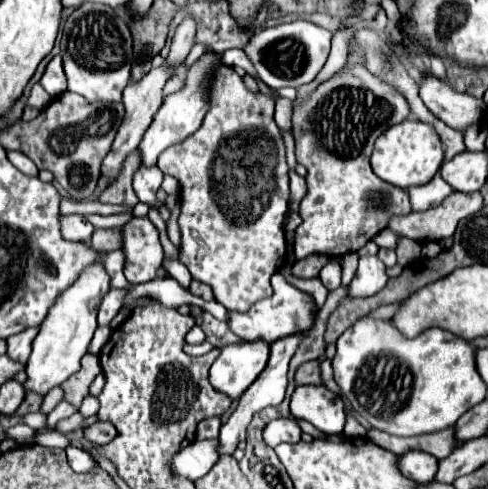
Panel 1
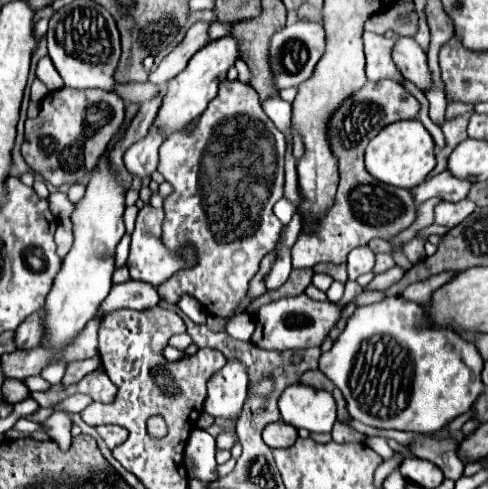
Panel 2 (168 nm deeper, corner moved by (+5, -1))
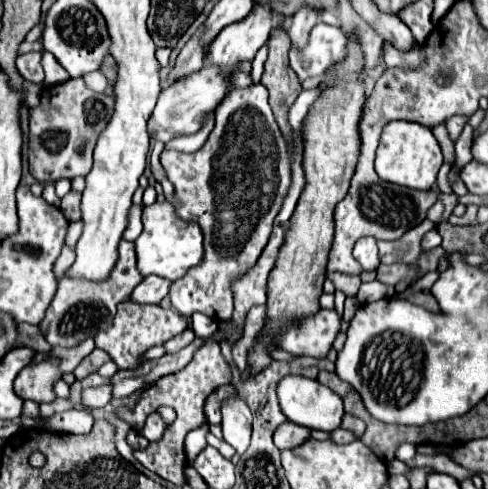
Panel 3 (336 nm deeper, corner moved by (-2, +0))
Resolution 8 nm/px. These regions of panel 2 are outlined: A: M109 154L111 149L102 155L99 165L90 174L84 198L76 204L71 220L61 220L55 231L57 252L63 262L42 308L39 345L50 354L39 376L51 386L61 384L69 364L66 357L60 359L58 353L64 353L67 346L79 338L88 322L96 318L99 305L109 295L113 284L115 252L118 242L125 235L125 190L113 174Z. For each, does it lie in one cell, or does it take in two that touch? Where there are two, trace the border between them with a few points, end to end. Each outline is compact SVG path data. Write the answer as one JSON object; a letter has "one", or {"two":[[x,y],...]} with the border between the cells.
{"A":{"two":[[71,220],[73,242],[69,251],[62,257]]}}

